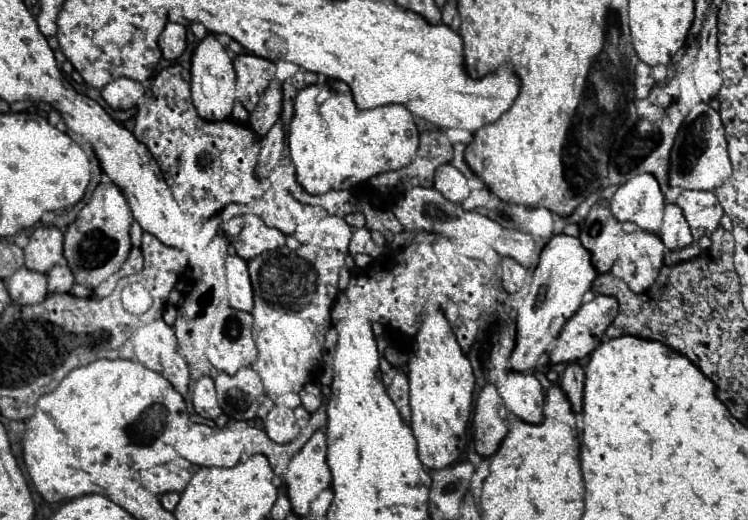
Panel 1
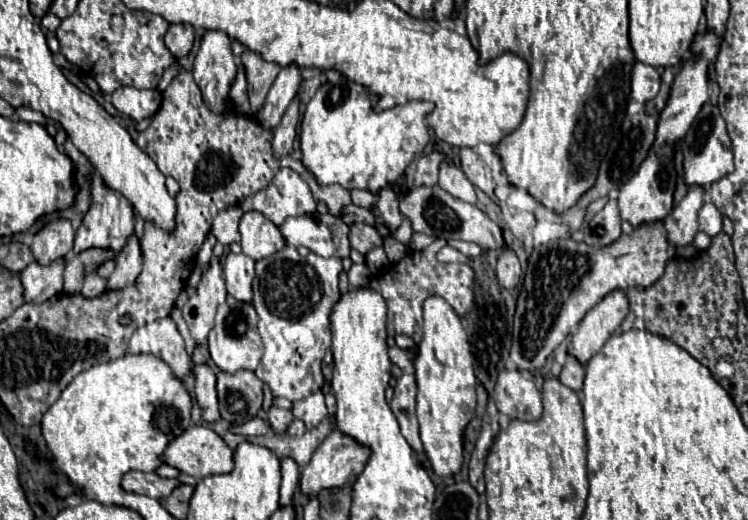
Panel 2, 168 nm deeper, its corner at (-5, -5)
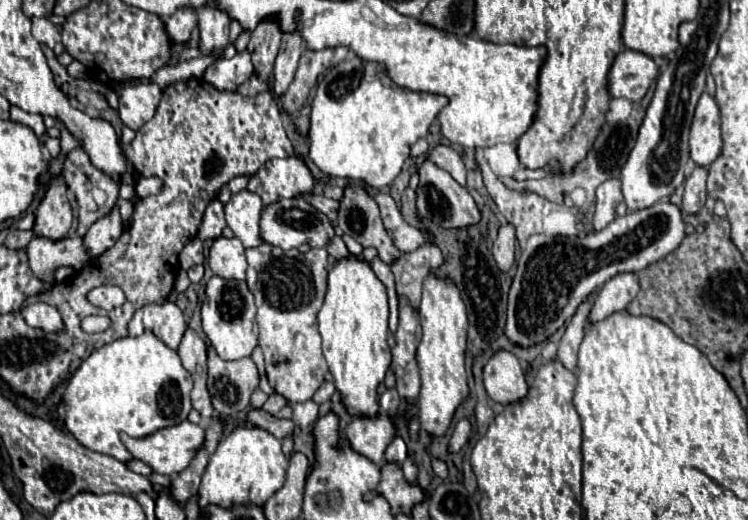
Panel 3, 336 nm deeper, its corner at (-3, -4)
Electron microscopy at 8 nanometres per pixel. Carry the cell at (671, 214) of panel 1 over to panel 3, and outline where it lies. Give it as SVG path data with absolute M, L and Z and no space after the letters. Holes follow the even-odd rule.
M695 167L693 173L685 181L685 195L683 195L683 211L697 213L705 205L705 181L707 181L707 169Z

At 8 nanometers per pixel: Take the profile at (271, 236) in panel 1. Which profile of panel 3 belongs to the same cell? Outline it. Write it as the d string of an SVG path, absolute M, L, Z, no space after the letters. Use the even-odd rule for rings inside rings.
M247 189L233 193L231 199L223 205L227 225L245 247L257 247L257 243L263 243L259 237L261 207L261 197Z

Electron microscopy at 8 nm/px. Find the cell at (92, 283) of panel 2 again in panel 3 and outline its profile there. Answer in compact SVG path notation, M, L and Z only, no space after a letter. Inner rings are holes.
M33 235L27 245L29 265L39 279L53 281L53 271L61 265L69 265L75 271L81 271L89 261L89 253L83 245L83 237L65 237L59 241Z

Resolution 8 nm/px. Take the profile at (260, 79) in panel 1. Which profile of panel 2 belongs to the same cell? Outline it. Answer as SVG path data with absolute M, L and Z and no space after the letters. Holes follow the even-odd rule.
M243 52L241 62L245 66L247 74L247 84L249 84L249 102L253 110L259 110L263 106L263 98L267 96L273 80L279 74L279 66L265 62L259 54L255 52Z

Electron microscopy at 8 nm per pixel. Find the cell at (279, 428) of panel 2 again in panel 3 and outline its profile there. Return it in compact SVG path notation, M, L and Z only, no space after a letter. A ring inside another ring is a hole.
M271 393L269 395L269 399L265 401L265 405L263 405L263 411L267 411L267 413L271 413L271 415L277 415L283 407L285 407L285 397L283 395L277 395L277 393Z

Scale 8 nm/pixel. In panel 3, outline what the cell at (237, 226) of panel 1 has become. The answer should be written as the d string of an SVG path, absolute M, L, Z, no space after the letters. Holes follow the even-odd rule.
M213 199L201 219L201 227L197 229L197 239L205 241L205 239L217 239L217 235L221 235L223 227L225 227L225 213L223 213L223 203L219 199Z

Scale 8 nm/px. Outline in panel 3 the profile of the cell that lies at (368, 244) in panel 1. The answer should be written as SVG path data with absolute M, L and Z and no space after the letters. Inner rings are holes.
M359 181L343 187L343 199L339 201L337 211L337 225L343 229L343 233L357 239L363 247L375 247L381 261L385 263L393 263L401 255L381 223L375 199Z

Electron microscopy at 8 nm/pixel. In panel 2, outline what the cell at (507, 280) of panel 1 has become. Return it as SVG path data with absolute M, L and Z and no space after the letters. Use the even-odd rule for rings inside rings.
M511 248L503 250L503 254L497 260L495 272L497 272L497 280L503 288L513 290L519 284L519 278L523 272L521 272L521 264L519 264L519 260Z

